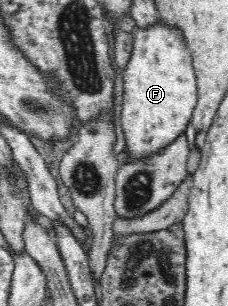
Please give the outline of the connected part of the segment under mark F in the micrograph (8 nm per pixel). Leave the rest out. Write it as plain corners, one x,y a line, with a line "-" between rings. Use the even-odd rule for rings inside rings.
161,17
151,24
133,30
134,49
124,68
122,78
122,107
119,118
122,120
123,131
126,136
127,146
130,151
128,158
139,158
151,154
157,149
172,143
180,132
184,132
188,121
191,120
195,109
197,94
197,79
193,71
193,63
185,39
179,29
167,27

